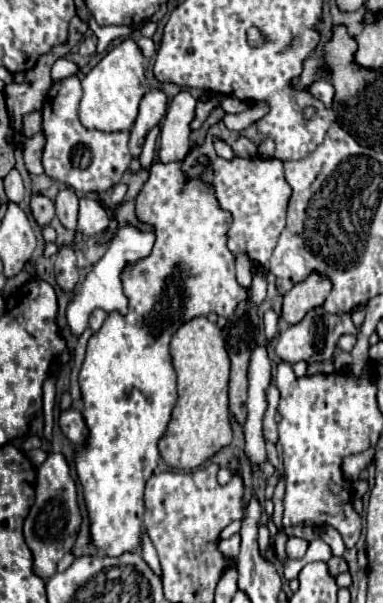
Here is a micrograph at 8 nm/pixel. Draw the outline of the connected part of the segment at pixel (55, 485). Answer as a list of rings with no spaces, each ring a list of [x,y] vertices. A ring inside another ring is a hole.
[[[60,452],[50,454],[38,468],[36,502],[30,508],[30,514],[24,522],[24,538],[34,556],[34,572],[42,580],[48,580],[56,572],[56,566],[62,560],[62,556],[72,550],[80,526],[82,526],[82,514],[78,508],[76,482],[70,474],[68,462]]]

